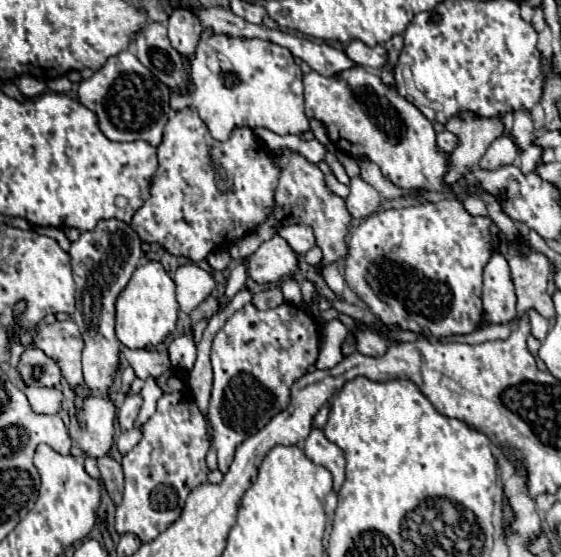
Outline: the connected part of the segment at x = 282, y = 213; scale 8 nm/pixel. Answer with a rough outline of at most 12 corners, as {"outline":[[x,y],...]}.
{"outline":[[274,153],[274,207],[228,249],[246,261],[280,227],[310,225],[322,263],[344,257],[352,215],[302,153]]}

